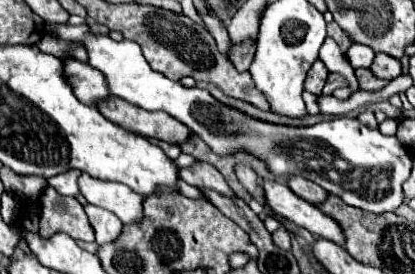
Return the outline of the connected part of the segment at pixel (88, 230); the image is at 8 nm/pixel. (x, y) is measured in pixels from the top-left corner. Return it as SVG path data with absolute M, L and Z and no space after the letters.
M47 186L39 196L39 234L41 238L51 238L57 232L69 234L73 240L95 242L95 230L83 206L75 198L57 194L53 186Z

